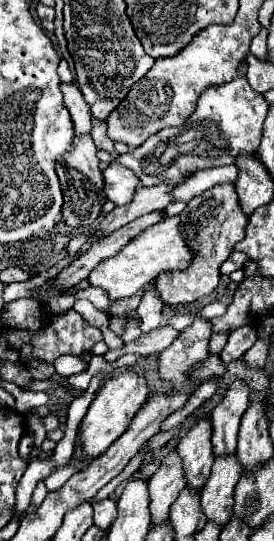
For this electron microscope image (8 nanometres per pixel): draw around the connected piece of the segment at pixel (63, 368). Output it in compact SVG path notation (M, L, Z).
M60 356L60 360L54 362L56 372L63 376L69 377L86 371L87 366L80 356Z

